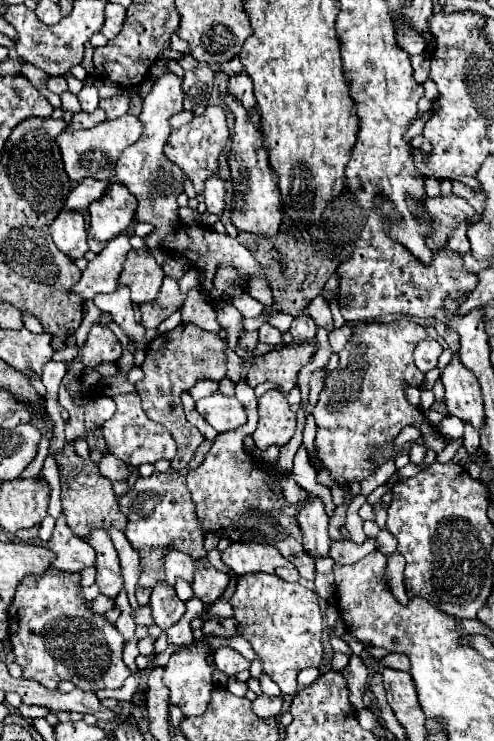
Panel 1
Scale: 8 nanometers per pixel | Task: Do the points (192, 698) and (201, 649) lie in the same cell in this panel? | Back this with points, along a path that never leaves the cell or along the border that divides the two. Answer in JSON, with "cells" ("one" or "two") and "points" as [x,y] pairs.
{"cells":"one","points":[[192,674]]}

